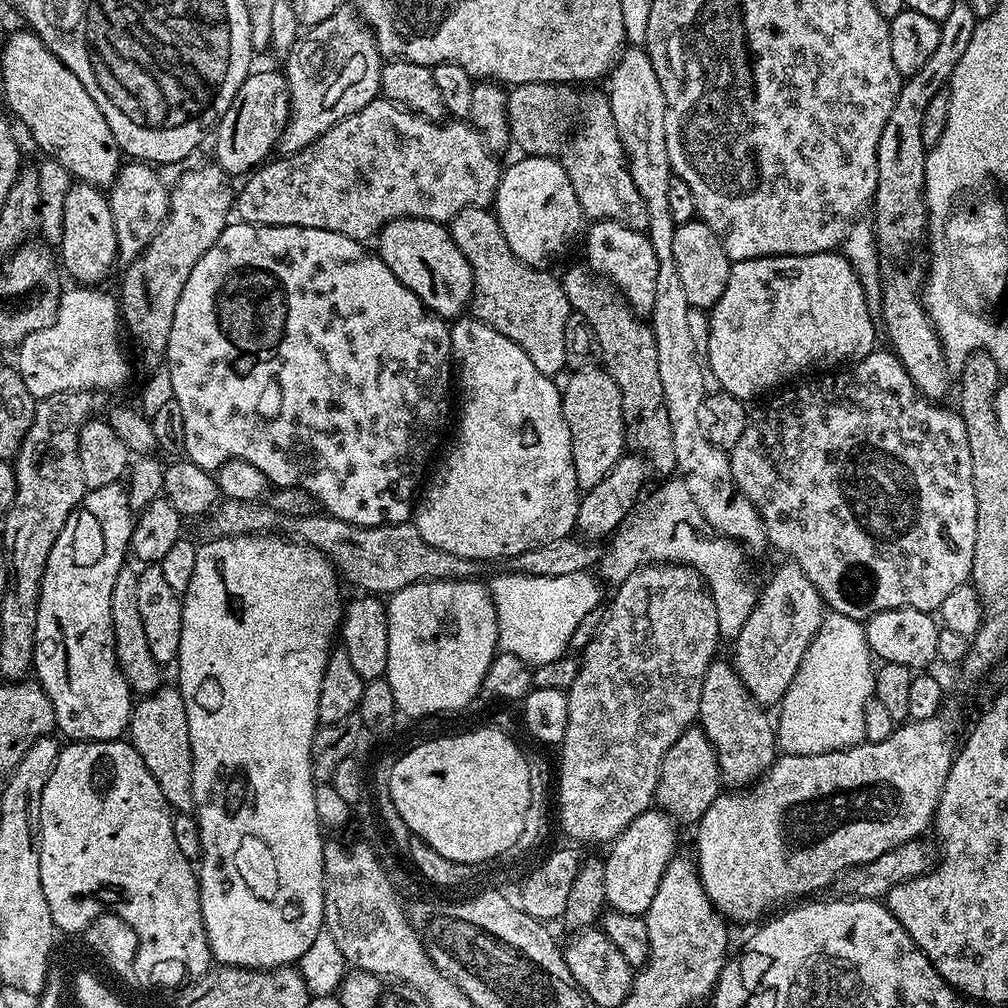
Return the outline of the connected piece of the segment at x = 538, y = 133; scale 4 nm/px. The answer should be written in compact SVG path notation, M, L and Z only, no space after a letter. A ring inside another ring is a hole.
M518 84L507 89L506 114L512 144L520 147L524 156L555 157L561 151L578 120L578 104L576 108L572 92L566 84Z

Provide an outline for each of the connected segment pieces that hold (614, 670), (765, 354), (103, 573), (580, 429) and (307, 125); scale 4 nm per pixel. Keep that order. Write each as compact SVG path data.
M654 564L639 568L630 574L615 589L616 592L604 612L604 623L600 632L584 647L579 657L580 669L574 682L567 688L568 694L568 725L564 740L558 745L560 752L560 824L564 832L572 840L581 840L584 844L604 844L616 840L643 812L653 807L658 774L662 766L662 758L674 742L678 742L687 728L697 723L700 715L700 699L702 698L702 682L706 678L706 670L712 665L717 655L716 647L722 644L718 614L712 596L706 591L706 585L700 579L699 572L682 564Z
M839 251L738 260L730 270L722 298L718 298L708 316L706 364L711 379L713 376L723 391L748 402L751 401L751 396L756 396L767 388L779 389L788 382L783 380L788 380L807 368L824 370L827 369L824 368L827 364L843 365L845 362L866 358L877 347L875 325L877 323L874 314L868 309L868 300L864 297L864 288L860 285L858 274Z
M119 483L85 491L66 526L62 526L62 534L58 534L50 558L46 558L34 630L32 666L35 679L54 706L59 735L68 736L64 738L72 742L121 739L127 733L128 719L132 716L134 693L124 681L112 644L110 593L114 590L118 570L125 567L124 555L127 557L130 552L133 523L134 513L128 505L128 493Z
M600 366L572 372L569 377L562 384L564 417L566 426L570 426L576 487L587 490L598 486L598 482L602 482L602 478L606 478L609 470L625 455L622 394L614 378L610 378L610 374Z
M355 7L334 10L330 18L311 25L289 50L286 63L292 112L280 136L281 153L302 151L326 134L330 126L342 122L342 118L350 118L350 114L362 110L381 95L380 48L372 36L372 29L361 20Z

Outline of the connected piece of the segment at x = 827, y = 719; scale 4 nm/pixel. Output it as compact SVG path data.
M829 611L798 666L798 674L794 674L794 682L790 682L786 694L780 699L780 721L777 719L774 724L779 751L789 756L809 756L837 752L839 748L852 748L861 743L866 730L864 708L873 699L875 690L874 657L868 647L864 624L849 616Z

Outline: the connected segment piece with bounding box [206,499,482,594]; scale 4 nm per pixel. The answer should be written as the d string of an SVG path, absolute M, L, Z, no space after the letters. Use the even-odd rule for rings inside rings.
M251 500L219 501L218 507L207 517L211 535L251 536L253 534L283 534L301 544L317 548L331 560L337 573L354 587L368 594L391 594L423 580L471 580L479 577L481 561L462 558L446 550L438 550L418 534L415 523L379 524L373 528L359 528L327 514L283 516L268 502Z

